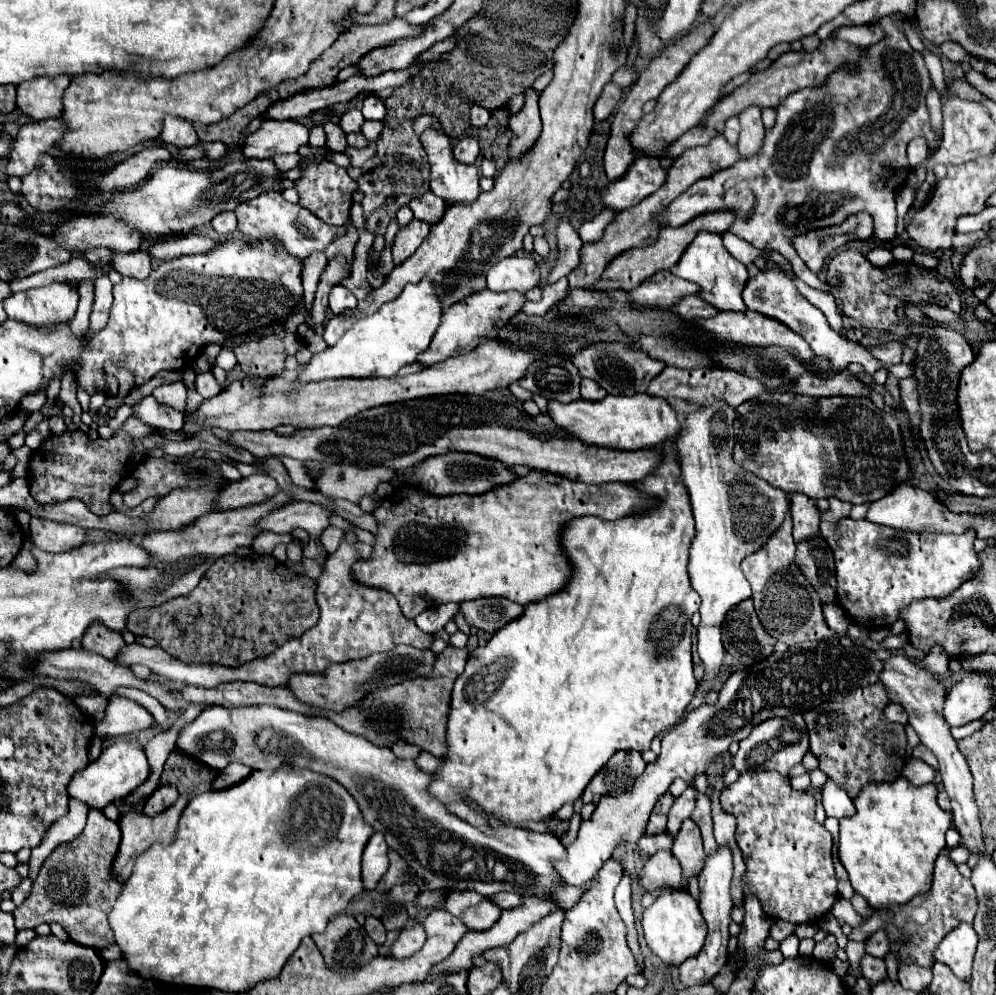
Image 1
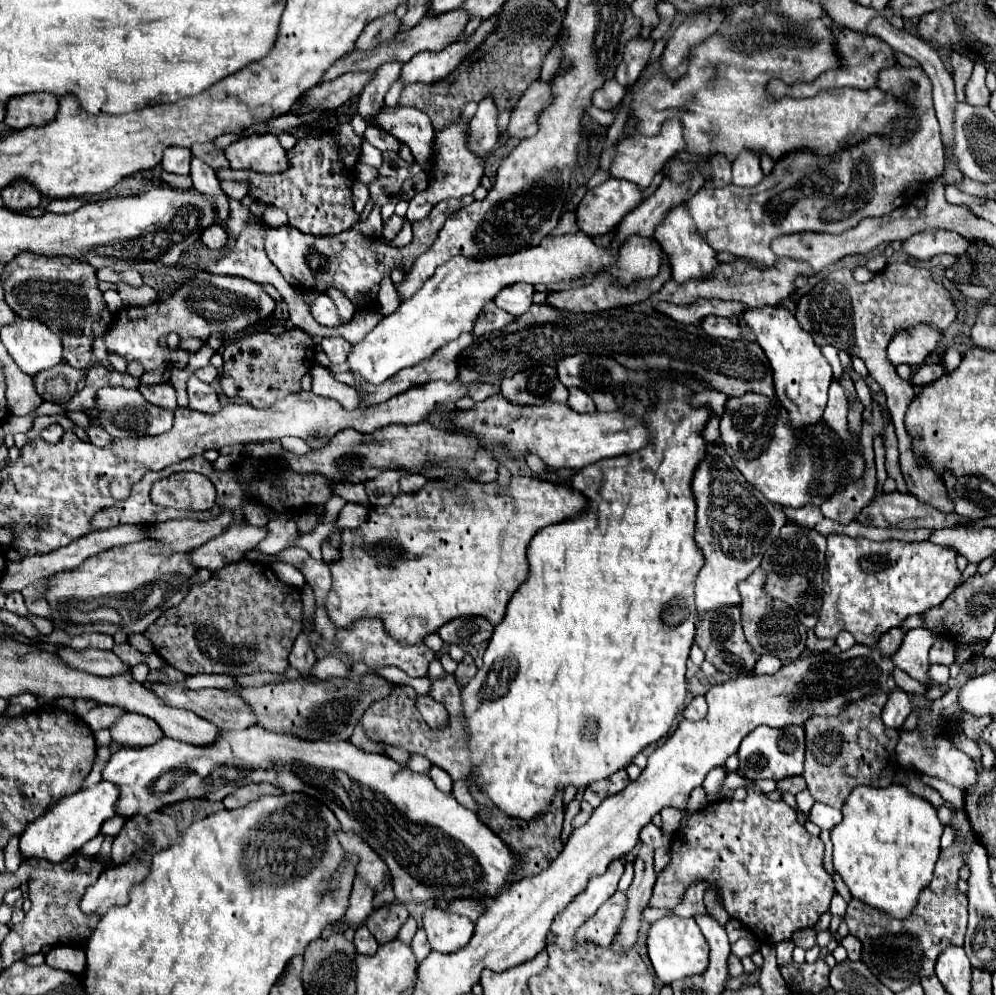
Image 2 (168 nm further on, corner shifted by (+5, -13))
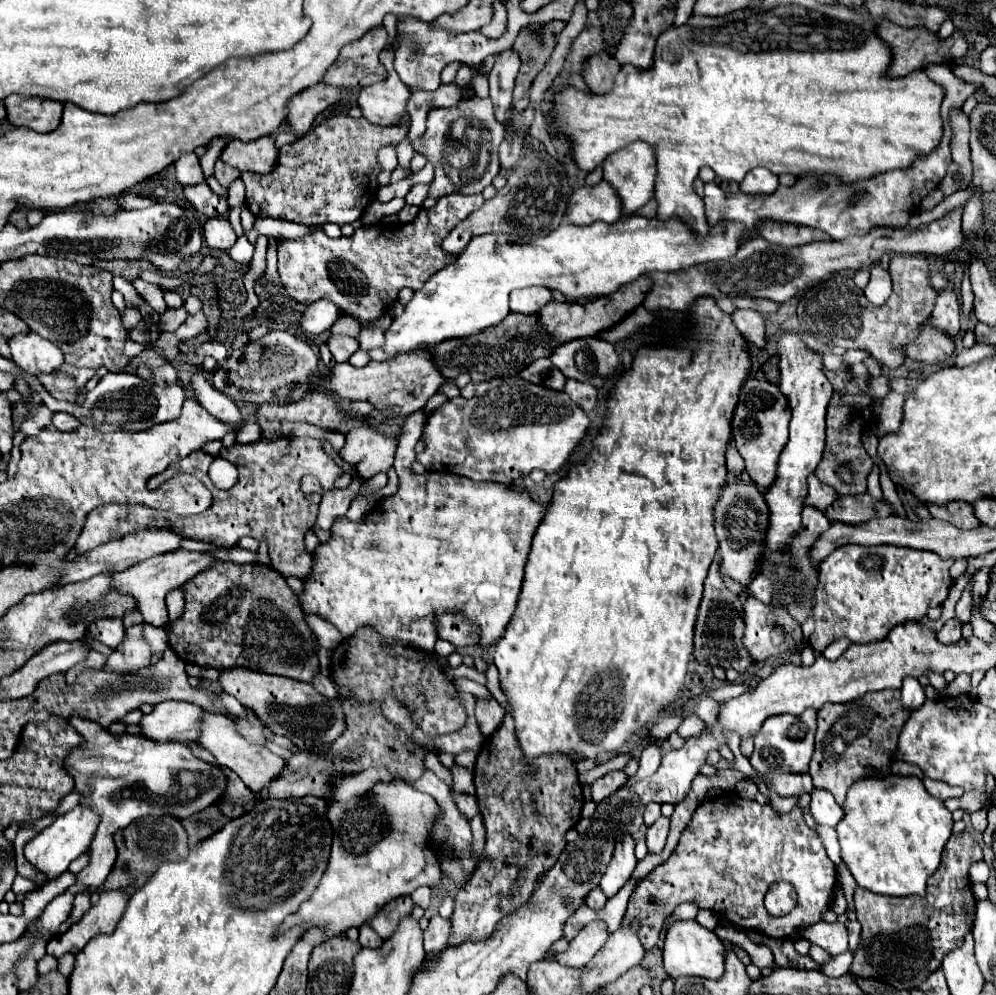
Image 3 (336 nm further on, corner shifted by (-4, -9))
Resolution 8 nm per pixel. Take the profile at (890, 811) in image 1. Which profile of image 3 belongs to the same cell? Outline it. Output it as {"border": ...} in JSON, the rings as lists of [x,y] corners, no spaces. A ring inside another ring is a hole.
{"border":[[[892,775],[880,781],[878,777],[866,777],[864,781],[856,781],[852,789],[848,789],[848,797],[842,805],[844,819],[836,825],[838,841],[842,847],[842,861],[850,869],[856,883],[872,893],[906,897],[906,895],[924,895],[928,877],[938,869],[942,849],[952,835],[952,813],[944,807],[944,803],[932,797],[918,777],[902,777]]]}

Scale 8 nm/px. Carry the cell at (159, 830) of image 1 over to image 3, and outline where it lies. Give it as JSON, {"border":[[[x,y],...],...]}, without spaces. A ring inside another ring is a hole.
{"border":[[[110,889],[98,893],[98,901],[82,915],[82,919],[72,925],[64,935],[48,941],[46,953],[52,957],[62,957],[68,951],[82,951],[84,945],[96,933],[112,933],[116,923],[122,919],[130,895],[120,889]]]}

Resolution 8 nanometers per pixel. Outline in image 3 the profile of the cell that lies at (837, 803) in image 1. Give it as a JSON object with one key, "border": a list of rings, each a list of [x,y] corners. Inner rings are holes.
{"border":[[[814,789],[812,791],[812,801],[810,801],[810,811],[816,819],[816,823],[836,827],[840,819],[844,817],[844,809],[834,801],[834,797],[824,791],[824,789]]]}

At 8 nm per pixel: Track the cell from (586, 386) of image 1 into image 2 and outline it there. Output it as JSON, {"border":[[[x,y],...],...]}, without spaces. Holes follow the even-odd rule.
{"border":[[[569,389],[569,407],[573,407],[579,413],[595,413],[595,403],[587,393],[581,389]]]}

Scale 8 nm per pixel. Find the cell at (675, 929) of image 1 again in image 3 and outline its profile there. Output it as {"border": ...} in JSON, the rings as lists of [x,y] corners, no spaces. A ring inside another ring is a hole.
{"border":[[[672,921],[664,939],[664,969],[672,979],[684,975],[718,979],[724,973],[724,951],[726,947],[714,931],[704,929],[696,921]]]}

